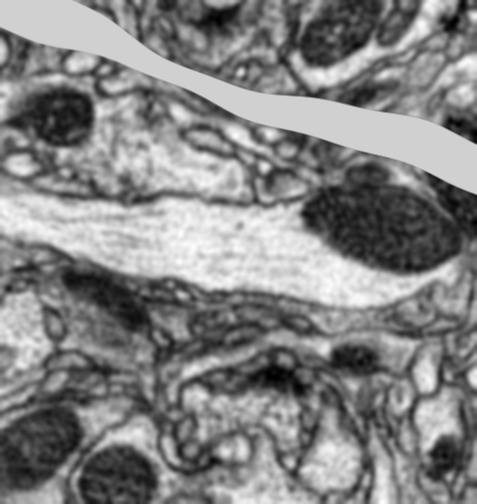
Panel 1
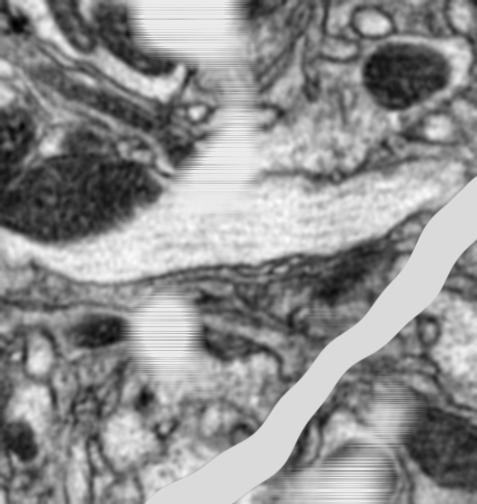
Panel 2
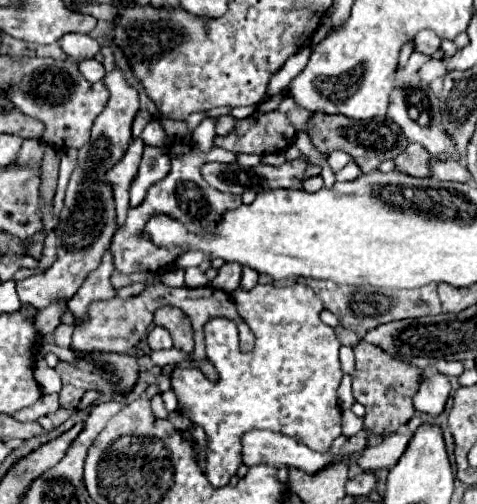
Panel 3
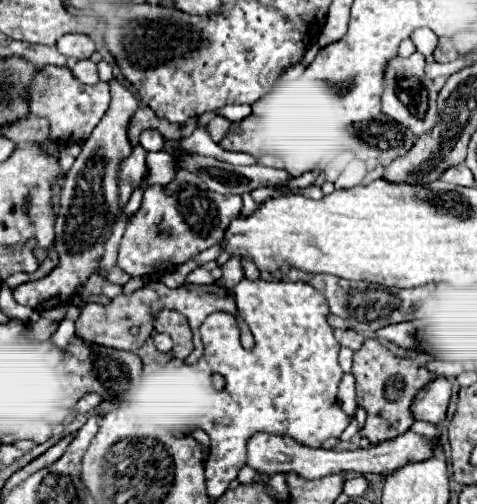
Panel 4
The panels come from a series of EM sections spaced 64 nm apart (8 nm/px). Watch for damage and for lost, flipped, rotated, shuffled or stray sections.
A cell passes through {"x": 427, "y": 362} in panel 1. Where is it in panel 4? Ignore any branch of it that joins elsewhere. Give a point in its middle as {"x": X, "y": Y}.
{"x": 430, "y": 405}

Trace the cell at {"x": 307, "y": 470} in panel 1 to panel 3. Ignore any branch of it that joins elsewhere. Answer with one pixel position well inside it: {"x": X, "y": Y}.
{"x": 322, "y": 493}

